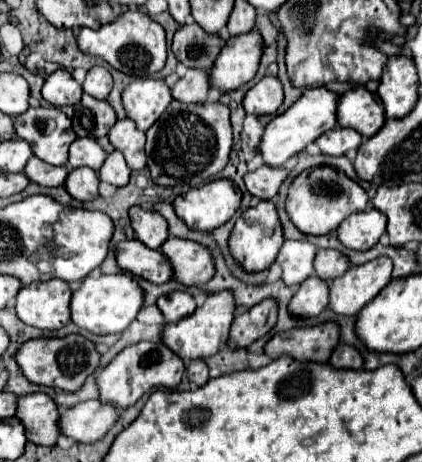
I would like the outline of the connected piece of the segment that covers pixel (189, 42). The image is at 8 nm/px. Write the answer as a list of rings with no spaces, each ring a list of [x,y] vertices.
[[[189,23],[177,29],[171,49],[183,65],[209,71],[223,45],[225,41],[219,35],[211,35],[201,25]]]

